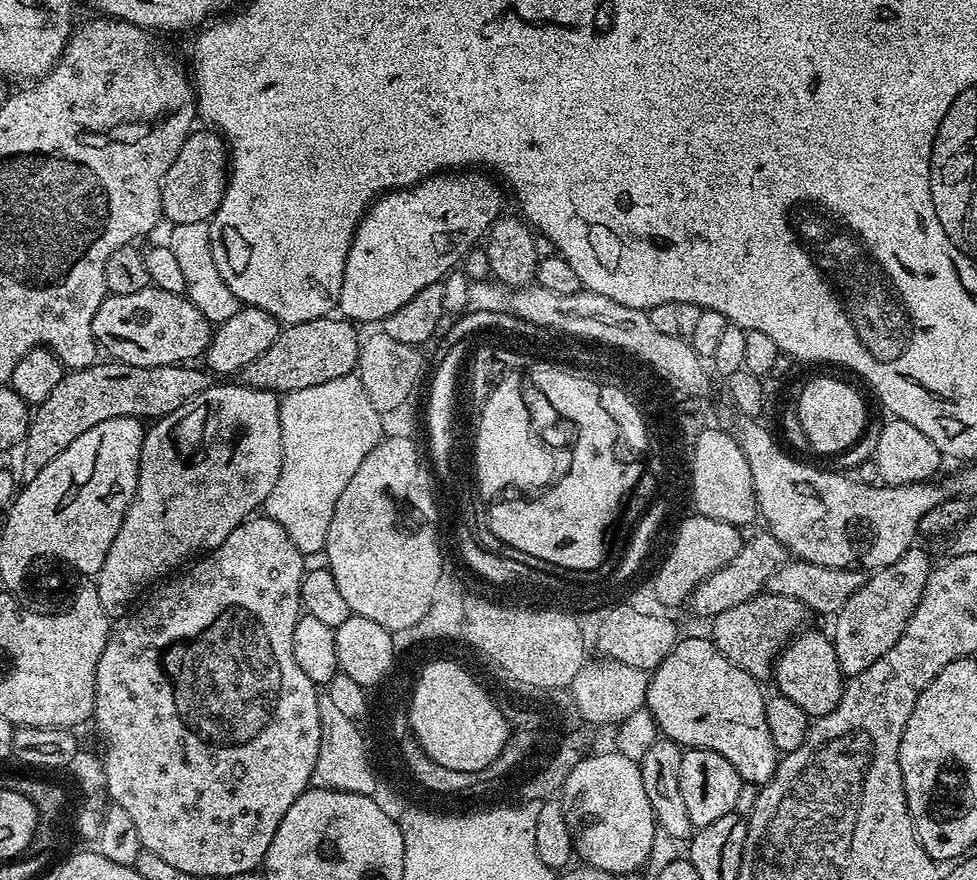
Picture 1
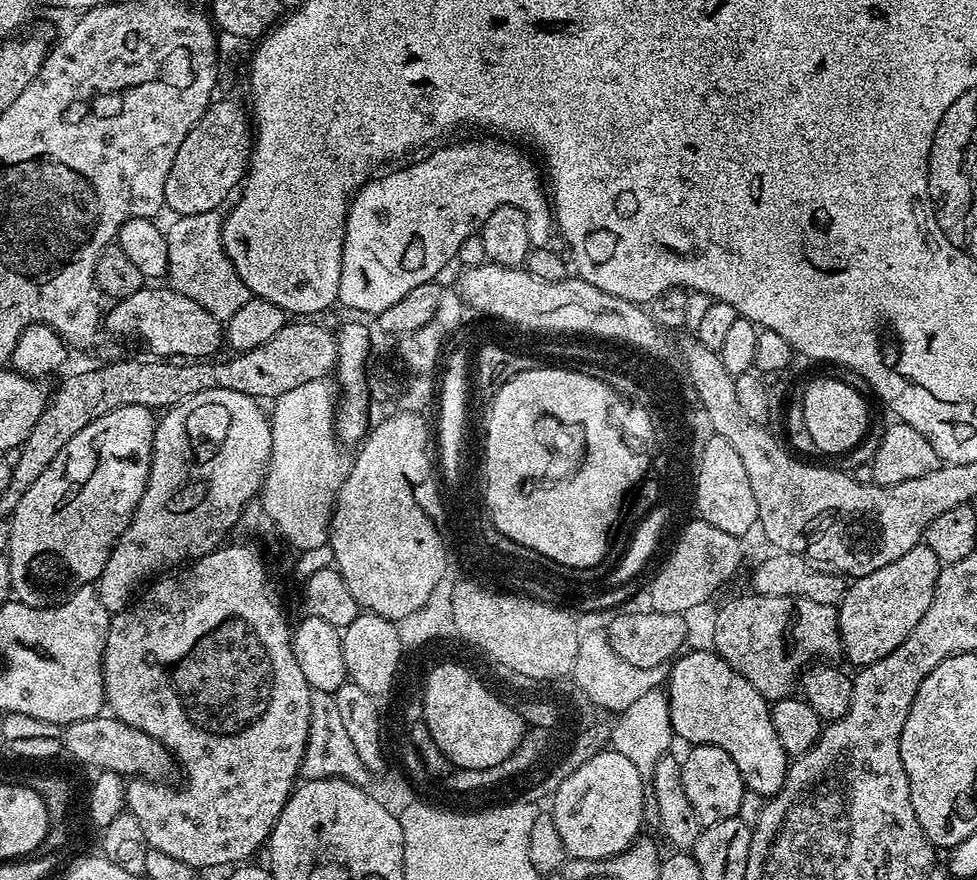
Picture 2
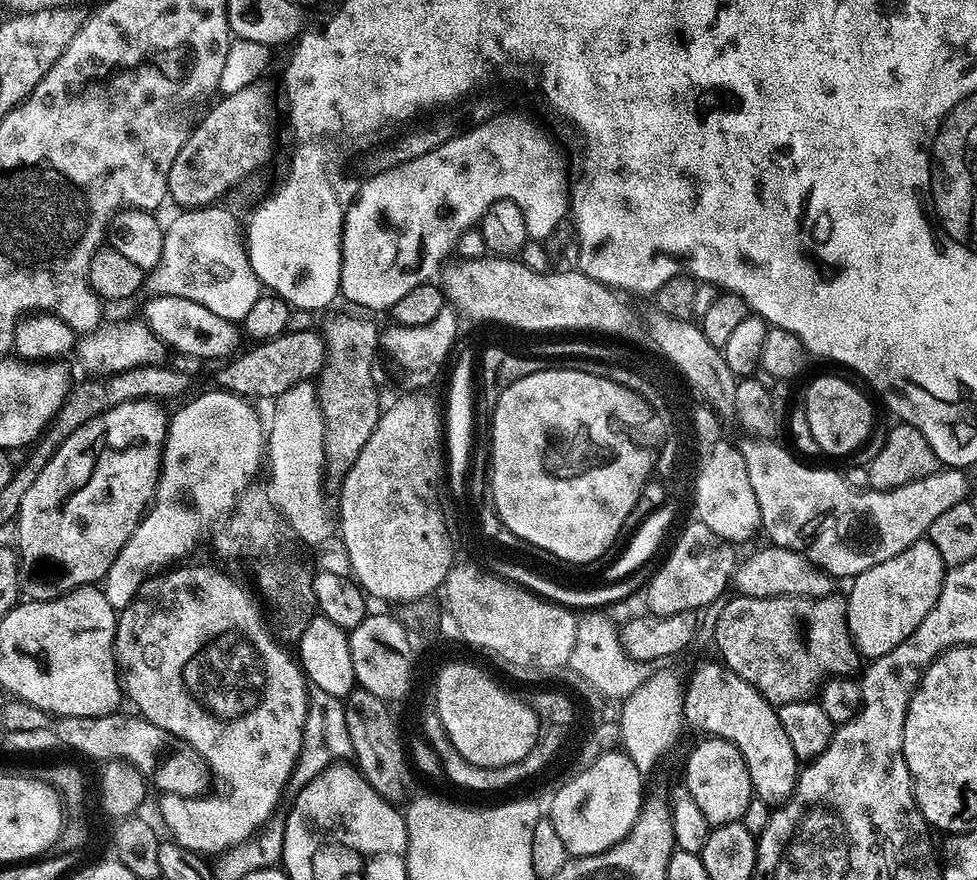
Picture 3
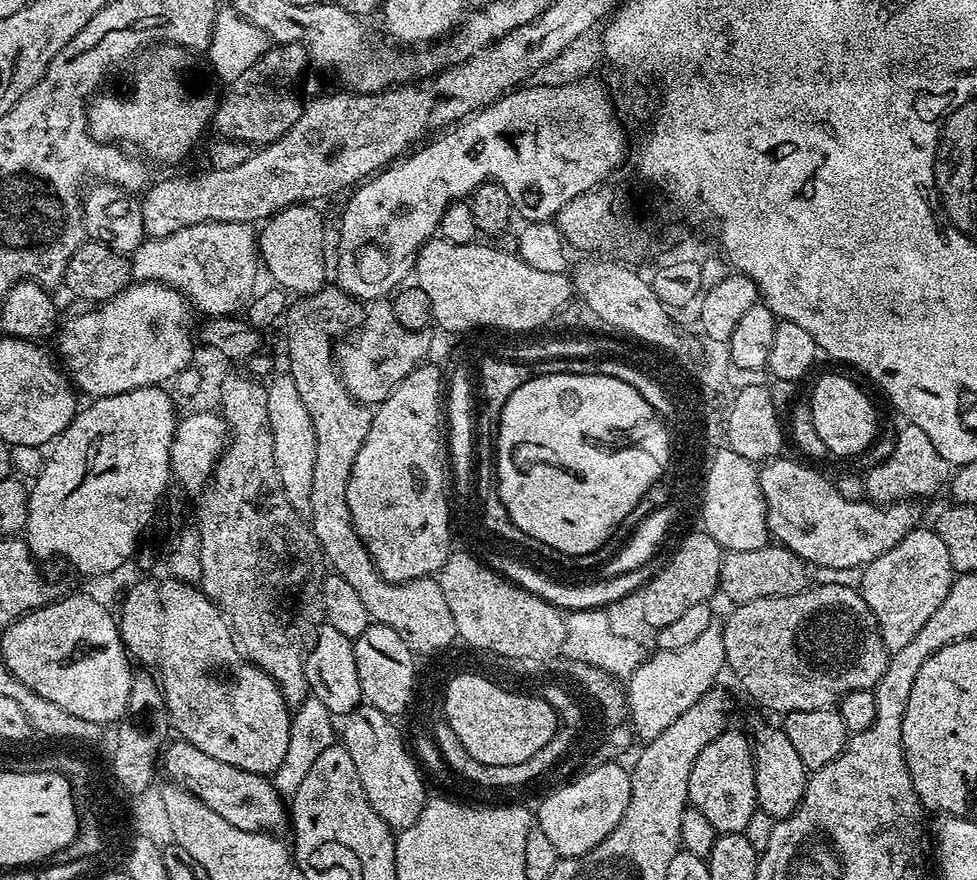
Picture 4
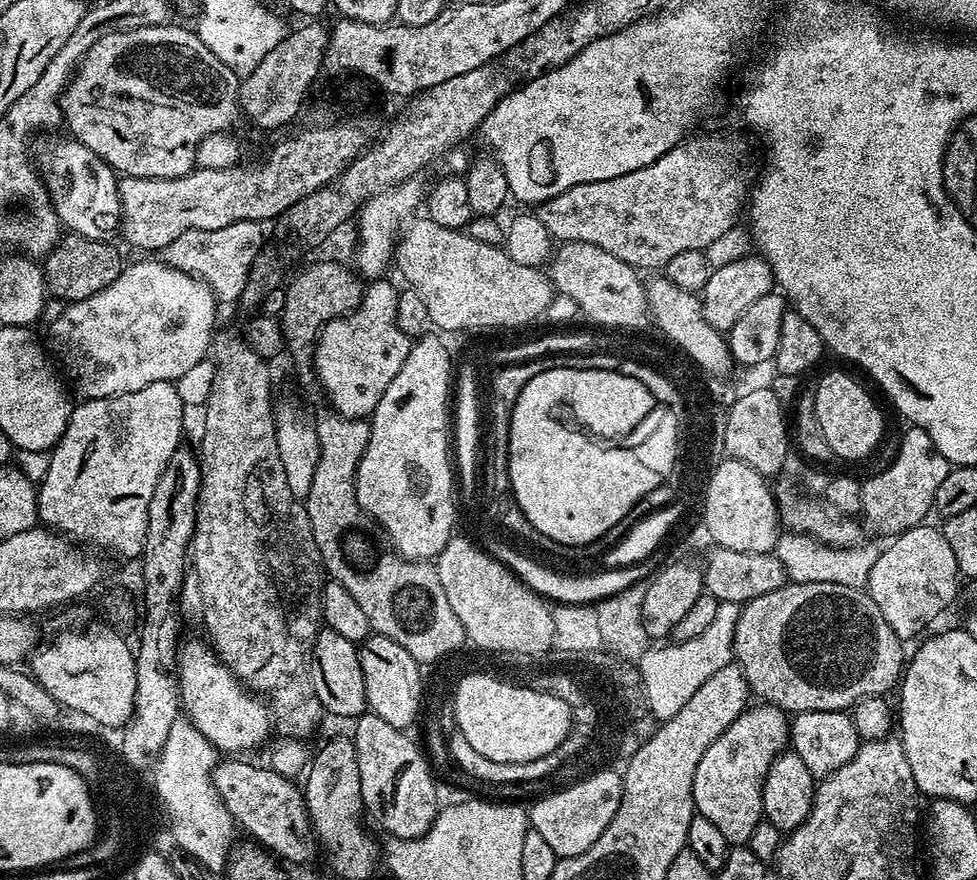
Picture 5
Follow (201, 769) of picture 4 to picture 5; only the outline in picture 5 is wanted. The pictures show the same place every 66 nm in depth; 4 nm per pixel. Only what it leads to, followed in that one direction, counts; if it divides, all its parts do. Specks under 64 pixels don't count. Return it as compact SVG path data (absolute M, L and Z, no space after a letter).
M221 759L212 772L213 784L235 823L241 829L244 827L259 847L281 861L304 864L314 859L316 852L318 856L318 836L301 785L270 766L264 765L263 768L260 764L247 764L244 760L247 759Z

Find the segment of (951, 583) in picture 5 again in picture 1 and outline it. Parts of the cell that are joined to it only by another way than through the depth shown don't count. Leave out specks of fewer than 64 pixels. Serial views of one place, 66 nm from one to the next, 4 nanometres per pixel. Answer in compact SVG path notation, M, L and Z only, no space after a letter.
M913 546L906 554L902 554L902 558L898 558L898 562L885 568L875 569L861 584L860 589L854 594L850 594L850 598L846 598L846 602L841 606L839 612L835 613L836 625L833 626L832 632L830 631L830 639L836 651L838 666L843 670L845 677L857 676L862 674L862 670L866 670L866 666L874 666L874 662L878 662L878 658L882 658L882 654L886 654L886 650L890 650L890 646L894 646L894 642L898 642L898 638L902 638L902 630L906 630L906 622L910 622L910 618L922 598L922 590L926 590L926 582L933 567L933 561L928 561L927 554L919 546Z

